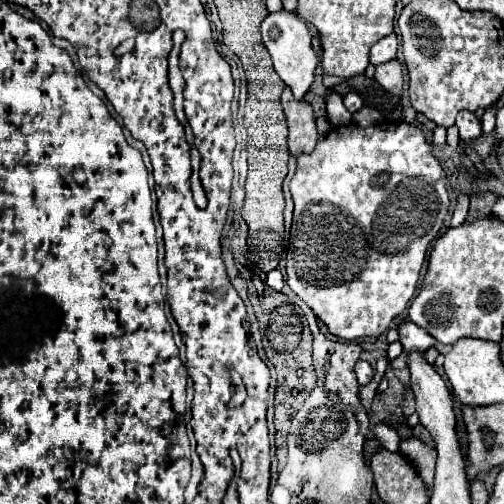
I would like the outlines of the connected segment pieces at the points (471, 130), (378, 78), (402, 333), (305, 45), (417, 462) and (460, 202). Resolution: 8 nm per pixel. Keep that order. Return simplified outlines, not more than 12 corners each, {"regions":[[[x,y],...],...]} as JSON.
{"regions":[[[467,110],[457,114],[459,138],[471,142],[481,136],[481,122]],[[399,60],[377,66],[375,82],[401,96],[403,70]],[[413,322],[399,326],[403,352],[427,352],[435,338]],[[281,10],[261,36],[275,72],[297,100],[315,80],[319,56],[307,24]],[[419,438],[401,440],[399,452],[433,484],[437,450]],[[461,194],[455,204],[449,227],[466,220],[469,197]]]}

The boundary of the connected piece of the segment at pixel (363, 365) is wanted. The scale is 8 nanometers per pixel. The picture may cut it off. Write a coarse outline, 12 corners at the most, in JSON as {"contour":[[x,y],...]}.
{"contour":[[359,360],[355,366],[359,386],[373,380],[369,362]]}

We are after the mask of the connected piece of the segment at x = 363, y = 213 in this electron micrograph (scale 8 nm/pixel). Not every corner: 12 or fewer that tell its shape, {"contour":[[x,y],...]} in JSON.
{"contour":[[423,130],[297,158],[287,284],[333,336],[407,308],[451,206]]}

